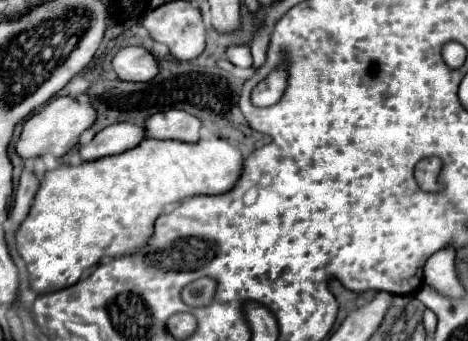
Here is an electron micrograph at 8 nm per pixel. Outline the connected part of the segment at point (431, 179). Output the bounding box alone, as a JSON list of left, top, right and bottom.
[415,157,441,191]

